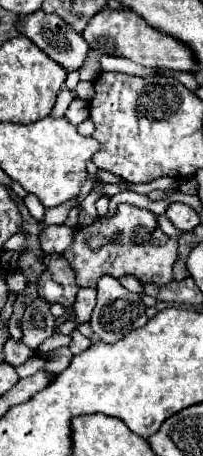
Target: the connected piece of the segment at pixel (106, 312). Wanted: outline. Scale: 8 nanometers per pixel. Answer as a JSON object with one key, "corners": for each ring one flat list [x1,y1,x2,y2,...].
{"corners":[[103,276,97,284,97,304,89,320,95,338,117,342,135,328,145,326,147,314,141,294,133,294,119,280]]}

